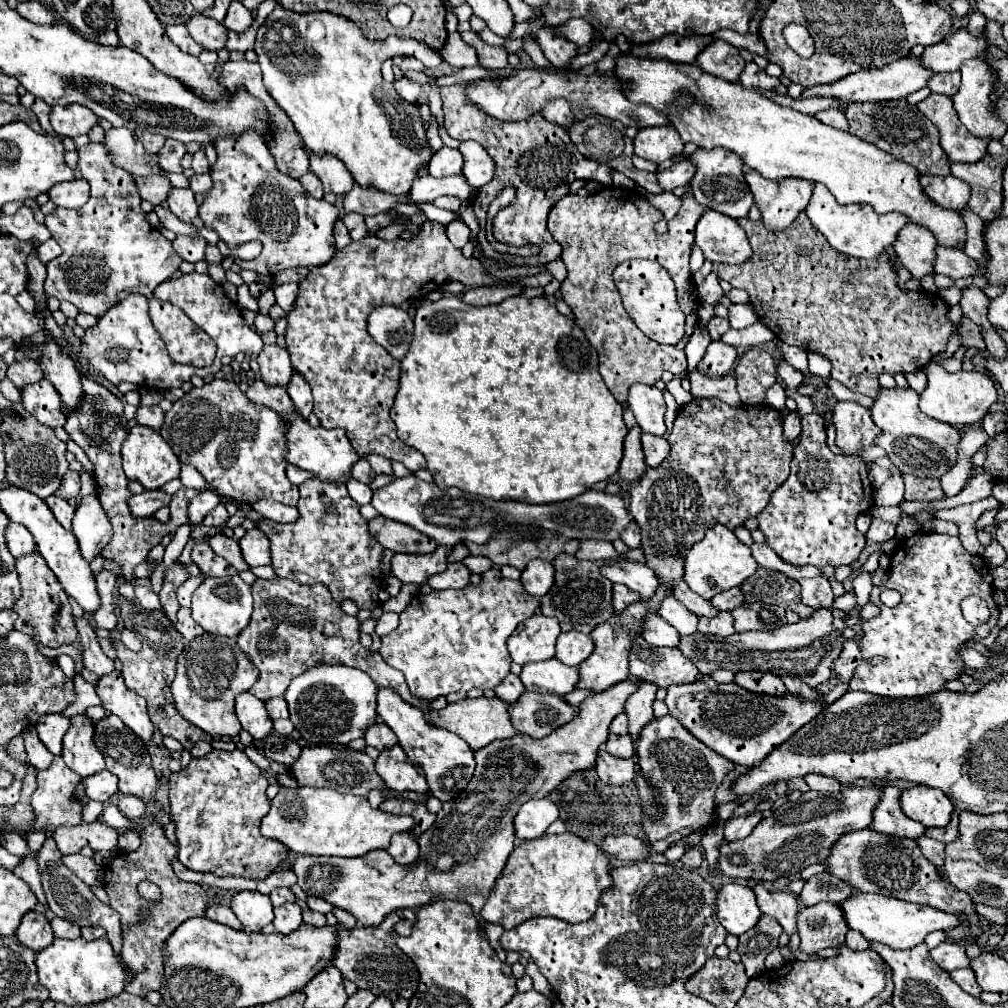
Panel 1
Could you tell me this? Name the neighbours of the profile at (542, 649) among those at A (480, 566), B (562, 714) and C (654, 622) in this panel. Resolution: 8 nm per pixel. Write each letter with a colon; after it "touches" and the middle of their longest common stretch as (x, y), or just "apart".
A: apart
B: apart
C: apart

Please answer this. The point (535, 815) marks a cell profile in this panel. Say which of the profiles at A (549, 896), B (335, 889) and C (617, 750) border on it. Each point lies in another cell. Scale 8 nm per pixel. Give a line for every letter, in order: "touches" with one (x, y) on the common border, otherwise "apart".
A: touches (532, 838)
B: touches (517, 813)
C: apart

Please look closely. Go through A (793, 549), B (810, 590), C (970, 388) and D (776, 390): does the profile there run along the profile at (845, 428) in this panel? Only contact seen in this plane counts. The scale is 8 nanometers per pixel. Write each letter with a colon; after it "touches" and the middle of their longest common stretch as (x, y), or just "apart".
A: touches (850, 455)
B: apart
C: apart
D: apart

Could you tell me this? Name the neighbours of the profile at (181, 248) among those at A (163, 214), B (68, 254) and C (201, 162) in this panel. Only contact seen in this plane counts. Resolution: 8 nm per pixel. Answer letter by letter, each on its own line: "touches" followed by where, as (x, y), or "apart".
A: touches (186, 234)
B: touches (176, 252)
C: apart

